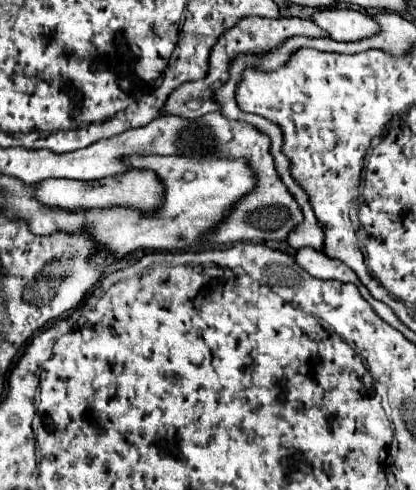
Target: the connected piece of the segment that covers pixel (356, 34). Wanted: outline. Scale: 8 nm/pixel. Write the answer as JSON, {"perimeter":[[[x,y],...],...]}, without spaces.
{"perimeter":[[[329,7],[317,11],[311,19],[335,41],[357,41],[361,37],[369,37],[379,31],[377,23],[373,23],[373,19],[367,13],[353,9]]]}

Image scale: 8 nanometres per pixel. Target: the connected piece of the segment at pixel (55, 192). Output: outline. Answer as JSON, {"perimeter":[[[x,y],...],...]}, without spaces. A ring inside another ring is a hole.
{"perimeter":[[[129,169],[125,173],[117,173],[113,177],[97,179],[97,181],[73,181],[73,179],[47,179],[37,185],[37,199],[41,199],[49,207],[61,207],[61,209],[85,209],[85,207],[113,207],[113,205],[125,205],[125,207],[137,207],[141,211],[153,211],[159,207],[163,197],[163,185],[161,181],[151,175],[151,171],[137,171]]]}

